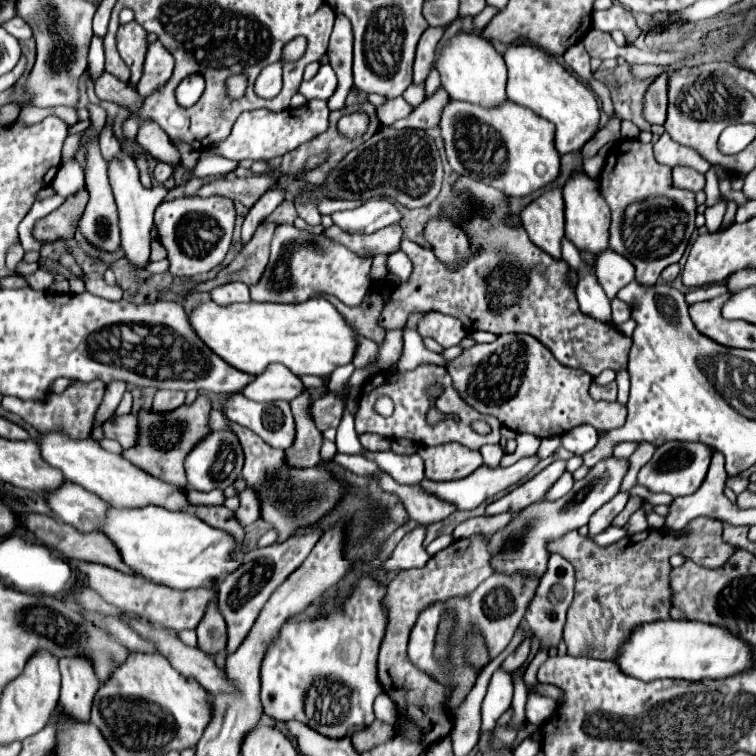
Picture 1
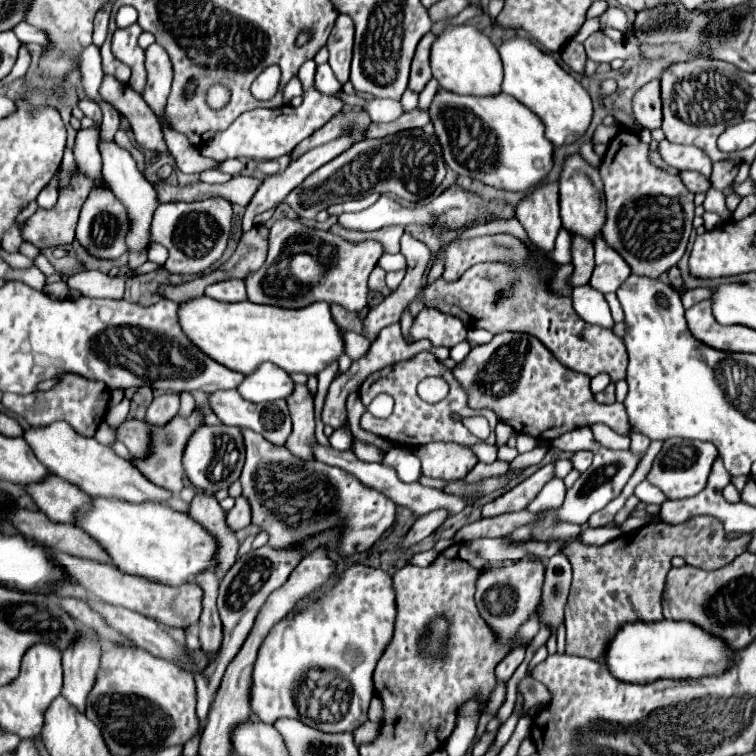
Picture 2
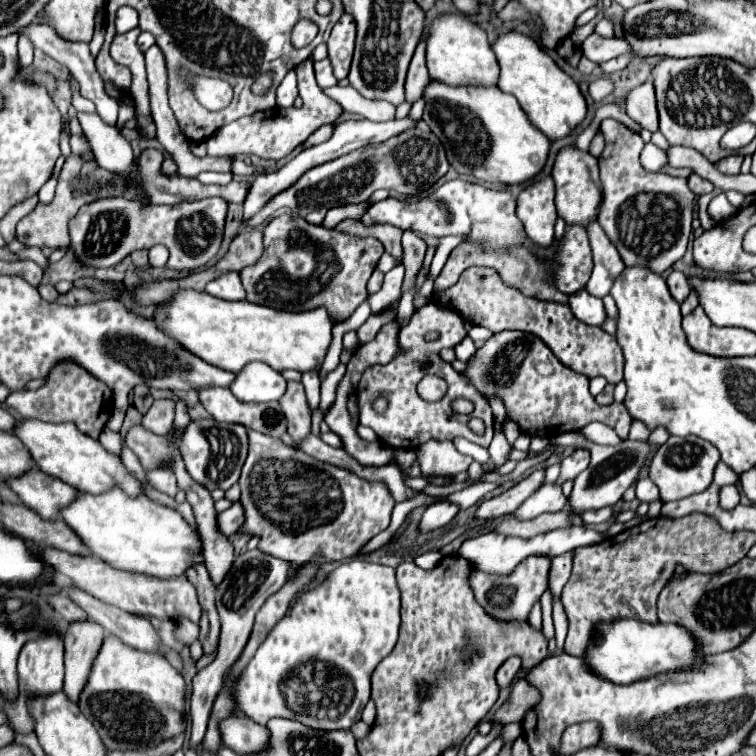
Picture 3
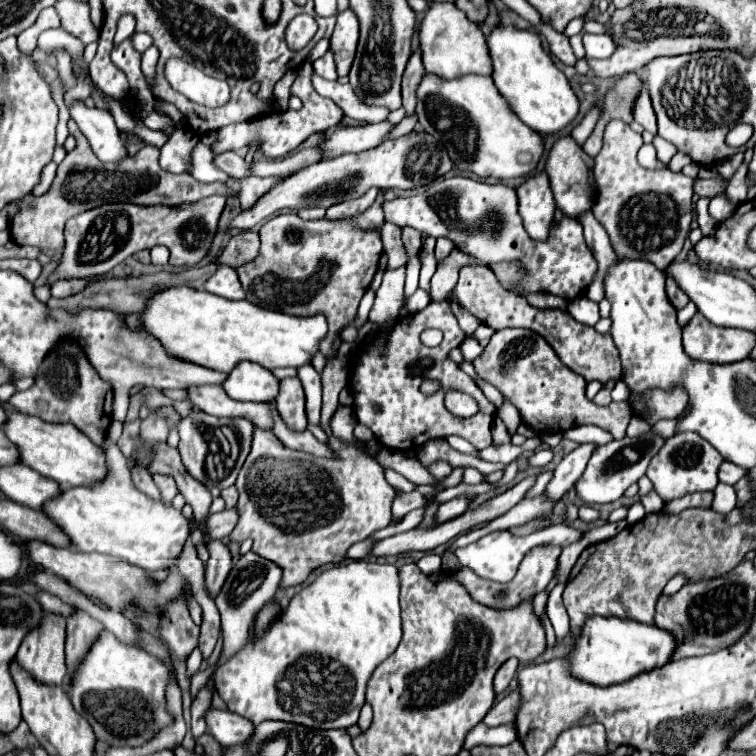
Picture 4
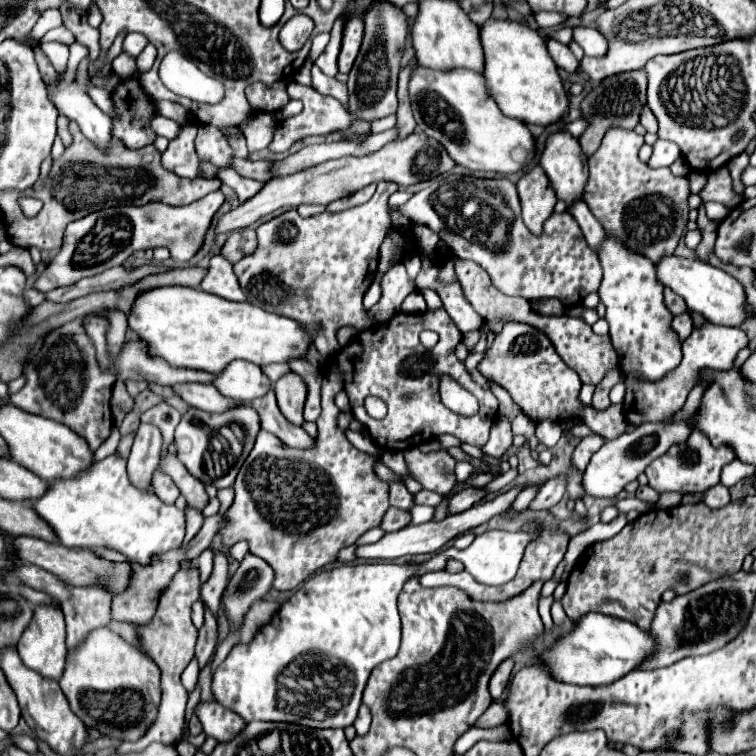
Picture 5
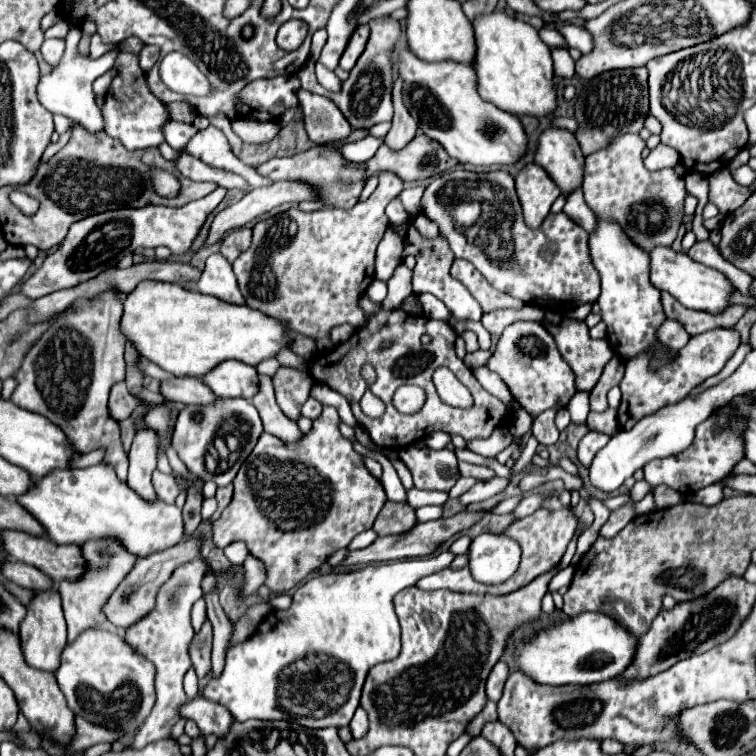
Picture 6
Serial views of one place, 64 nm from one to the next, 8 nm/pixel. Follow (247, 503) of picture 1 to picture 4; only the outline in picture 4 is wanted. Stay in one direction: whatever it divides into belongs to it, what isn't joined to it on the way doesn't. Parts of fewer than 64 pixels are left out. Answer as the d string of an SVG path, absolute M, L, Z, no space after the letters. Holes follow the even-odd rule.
M236 508L222 510L222 512L218 512L218 514L210 514L208 524L206 524L208 538L210 538L210 540L216 540L216 538L228 538L230 532L232 532L232 528L236 526L236 520L238 520Z

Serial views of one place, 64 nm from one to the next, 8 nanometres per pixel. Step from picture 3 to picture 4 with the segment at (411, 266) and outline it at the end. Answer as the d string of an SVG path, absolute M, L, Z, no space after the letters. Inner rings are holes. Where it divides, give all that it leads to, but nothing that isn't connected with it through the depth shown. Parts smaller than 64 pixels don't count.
M404 228L402 230L402 242L404 242L404 248L406 248L408 258L420 256L420 252L422 252L422 240L420 238L422 236L416 230L412 230L412 228Z

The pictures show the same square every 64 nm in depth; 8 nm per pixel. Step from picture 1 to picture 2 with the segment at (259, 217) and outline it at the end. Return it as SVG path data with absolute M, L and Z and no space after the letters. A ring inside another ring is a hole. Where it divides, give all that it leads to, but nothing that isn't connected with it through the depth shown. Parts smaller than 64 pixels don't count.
M342 136L342 138L338 138L338 140L332 140L332 142L324 144L324 146L318 146L318 148L308 150L308 152L306 152L304 156L300 156L298 160L290 162L288 168L286 168L282 174L274 174L274 176L264 178L260 190L256 192L256 196L252 198L252 202L246 206L246 214L244 214L244 218L242 218L242 232L248 232L248 230L254 226L254 218L256 218L258 214L262 214L262 212L266 212L266 210L276 208L278 204L282 204L282 202L286 200L288 192L292 192L300 182L304 182L304 178L308 178L312 172L316 172L316 168L324 166L326 162L330 162L332 158L336 158L338 154L342 154L344 150L348 150L348 146L352 146L352 140L350 140L348 136Z

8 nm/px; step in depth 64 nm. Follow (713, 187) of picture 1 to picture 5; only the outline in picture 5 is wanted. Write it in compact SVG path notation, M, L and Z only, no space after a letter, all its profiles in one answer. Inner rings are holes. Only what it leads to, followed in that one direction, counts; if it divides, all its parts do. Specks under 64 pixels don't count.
M706 202L706 216L710 218L710 220L716 220L716 222L720 222L720 220L724 220L724 216L728 214L728 206L724 206L724 204L720 204L720 202Z

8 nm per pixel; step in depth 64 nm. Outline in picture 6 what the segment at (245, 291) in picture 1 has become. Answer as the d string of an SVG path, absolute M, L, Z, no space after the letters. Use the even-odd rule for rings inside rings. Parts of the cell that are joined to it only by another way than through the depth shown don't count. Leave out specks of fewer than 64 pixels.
M212 254L206 260L206 268L196 284L196 290L226 300L230 304L244 304L244 296L240 294L236 276L232 272L232 264L220 254Z

